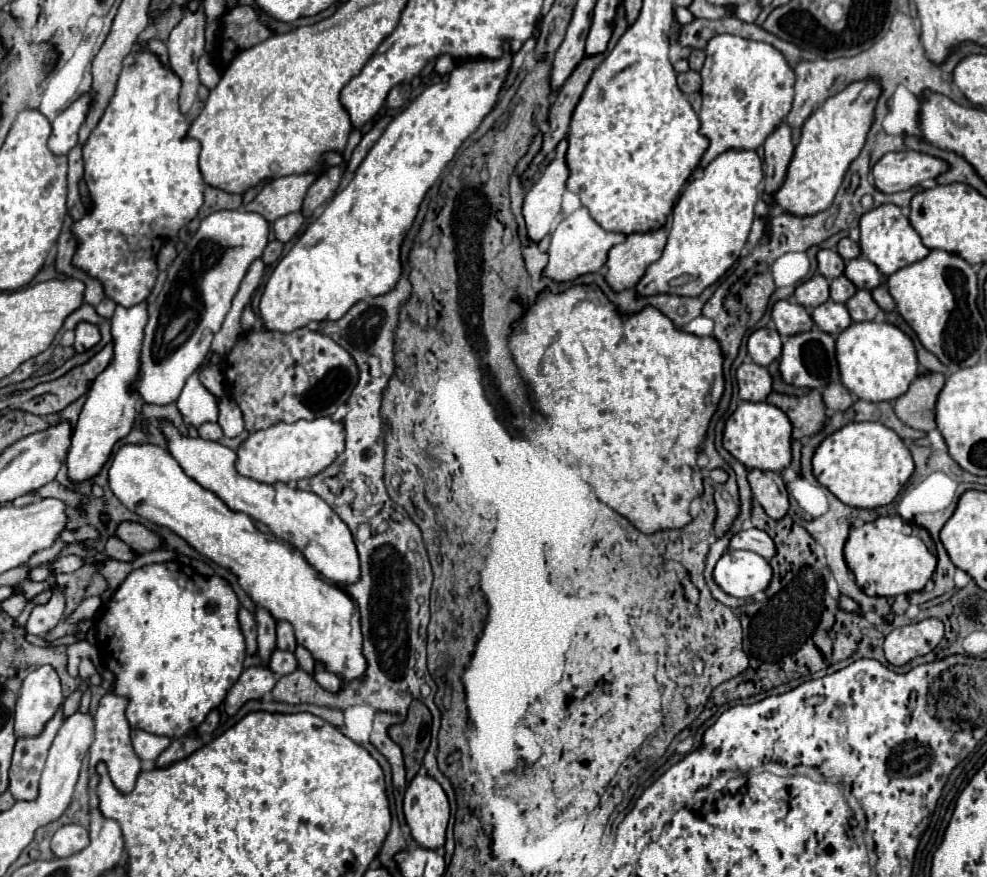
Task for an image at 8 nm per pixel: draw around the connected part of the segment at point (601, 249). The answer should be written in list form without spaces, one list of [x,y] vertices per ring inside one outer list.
[[[579,208],[571,216],[559,222],[551,236],[549,244],[549,264],[545,268],[545,276],[557,280],[557,282],[569,282],[575,280],[577,276],[589,274],[589,272],[599,272],[599,268],[607,262],[607,254],[615,244],[625,242],[625,234],[619,232],[609,232],[603,230],[589,214],[587,208]]]

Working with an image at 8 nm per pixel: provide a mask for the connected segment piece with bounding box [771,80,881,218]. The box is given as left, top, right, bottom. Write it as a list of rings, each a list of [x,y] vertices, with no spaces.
[[[859,80],[849,84],[839,94],[825,100],[801,128],[801,138],[795,146],[795,154],[789,162],[785,182],[773,192],[773,202],[793,216],[813,216],[827,210],[843,182],[849,164],[859,156],[867,132],[873,122],[875,102],[881,94],[881,84],[873,80]]]

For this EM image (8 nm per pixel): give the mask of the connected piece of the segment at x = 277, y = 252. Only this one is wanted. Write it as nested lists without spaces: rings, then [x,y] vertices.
[[[275,240],[275,242],[267,244],[267,248],[265,248],[265,252],[263,252],[261,258],[263,258],[267,264],[271,264],[271,262],[275,262],[275,260],[281,256],[281,250],[283,250],[283,244],[281,244],[279,240]]]

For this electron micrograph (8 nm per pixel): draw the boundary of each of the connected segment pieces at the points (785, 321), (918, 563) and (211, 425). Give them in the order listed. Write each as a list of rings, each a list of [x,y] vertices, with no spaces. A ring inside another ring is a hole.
[[[779,300],[779,302],[773,304],[771,318],[775,322],[777,332],[783,338],[805,332],[805,330],[811,330],[811,326],[813,326],[811,314],[803,306],[787,302],[787,300]]]
[[[899,514],[893,516],[881,516],[875,522],[867,522],[859,528],[853,528],[849,532],[849,542],[845,542],[845,562],[849,570],[855,574],[857,586],[865,590],[869,596],[899,596],[923,590],[925,582],[931,578],[935,566],[937,566],[937,554],[933,540],[925,528],[921,528],[915,522],[903,520]]]
[[[205,422],[199,426],[199,436],[205,440],[219,440],[219,438],[223,438],[223,430],[215,422]]]

